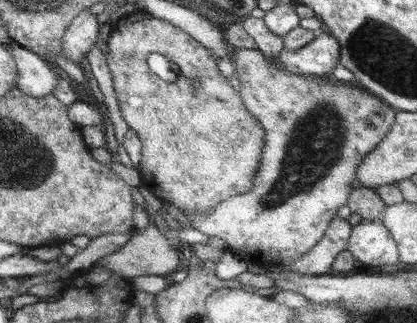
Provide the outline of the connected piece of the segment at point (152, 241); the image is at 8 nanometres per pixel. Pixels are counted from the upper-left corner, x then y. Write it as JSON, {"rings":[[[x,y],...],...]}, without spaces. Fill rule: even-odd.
{"rings":[[[143,184],[138,187],[146,202],[145,210],[148,213],[149,226],[144,232],[132,232],[131,238],[117,250],[105,256],[99,257],[99,260],[93,265],[104,266],[111,274],[122,276],[123,278],[133,278],[134,276],[162,276],[172,274],[181,259],[181,248],[174,246],[165,235],[161,234],[159,227],[155,224],[154,216],[158,215],[163,207],[163,202],[157,198]]]}

